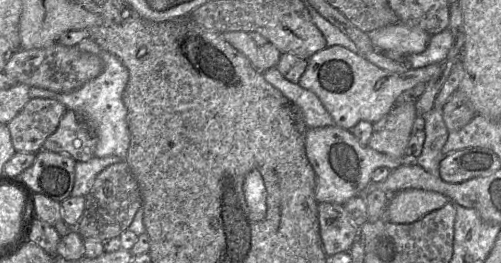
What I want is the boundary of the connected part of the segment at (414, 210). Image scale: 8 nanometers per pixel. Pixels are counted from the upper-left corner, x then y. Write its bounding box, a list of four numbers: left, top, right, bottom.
[385,189,449,224]

